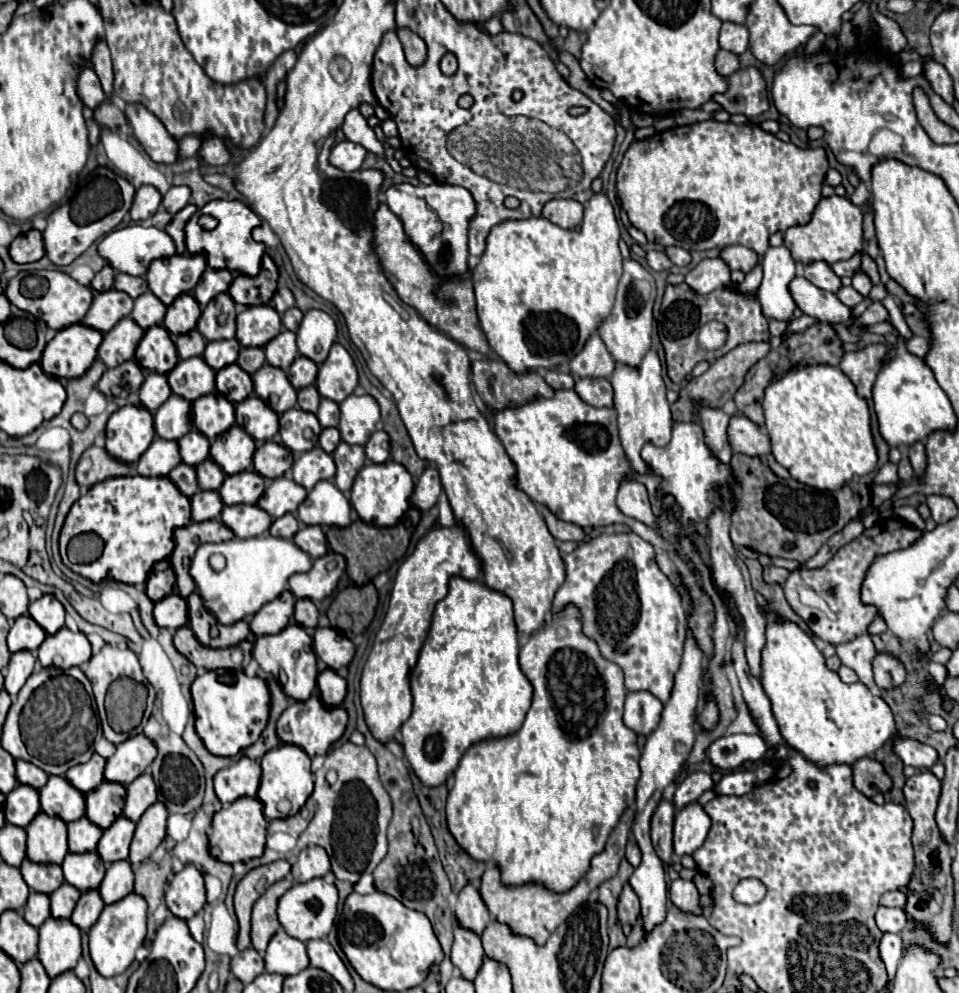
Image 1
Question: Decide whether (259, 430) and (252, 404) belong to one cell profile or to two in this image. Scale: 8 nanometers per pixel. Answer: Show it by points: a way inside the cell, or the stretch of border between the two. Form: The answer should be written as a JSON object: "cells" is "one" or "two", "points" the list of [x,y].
{"cells":"one","points":[[263,415]]}

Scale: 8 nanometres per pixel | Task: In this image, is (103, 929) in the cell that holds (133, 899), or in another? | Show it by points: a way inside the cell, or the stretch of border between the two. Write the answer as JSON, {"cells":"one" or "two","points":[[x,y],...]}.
{"cells":"one","points":[[107,914]]}

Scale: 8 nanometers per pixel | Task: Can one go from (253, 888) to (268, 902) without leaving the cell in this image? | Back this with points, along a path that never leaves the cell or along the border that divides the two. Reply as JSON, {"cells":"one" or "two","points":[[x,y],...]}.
{"cells":"two","points":[[251,947],[251,913],[253,905],[272,884],[288,877]]}

